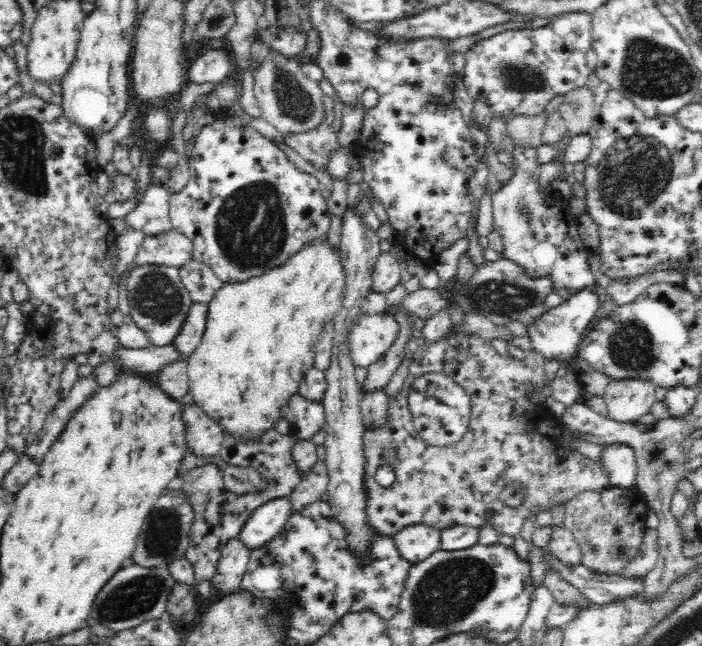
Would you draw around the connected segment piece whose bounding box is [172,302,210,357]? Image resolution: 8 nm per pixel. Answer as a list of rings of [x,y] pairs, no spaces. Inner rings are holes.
[[[208,302],[194,303],[194,306],[190,308],[190,312],[188,312],[185,324],[182,325],[183,329],[172,342],[185,356],[189,357],[202,340],[208,320],[208,312],[210,312],[208,308],[210,308]]]

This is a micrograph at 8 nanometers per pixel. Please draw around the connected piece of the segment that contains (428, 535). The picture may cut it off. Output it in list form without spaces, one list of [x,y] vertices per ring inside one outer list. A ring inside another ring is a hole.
[[[413,524],[397,532],[393,539],[399,553],[412,564],[426,560],[441,549],[441,529],[425,524]]]

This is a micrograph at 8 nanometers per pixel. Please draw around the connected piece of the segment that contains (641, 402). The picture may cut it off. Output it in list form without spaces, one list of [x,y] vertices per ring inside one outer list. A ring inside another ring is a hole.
[[[611,379],[603,397],[608,418],[619,423],[649,419],[650,408],[656,400],[656,386],[642,379]]]

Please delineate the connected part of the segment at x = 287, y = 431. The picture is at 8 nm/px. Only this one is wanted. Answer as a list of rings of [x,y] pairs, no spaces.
[[[302,395],[289,400],[285,418],[278,422],[276,430],[297,441],[311,440],[326,424],[326,413],[322,402],[312,402]]]

